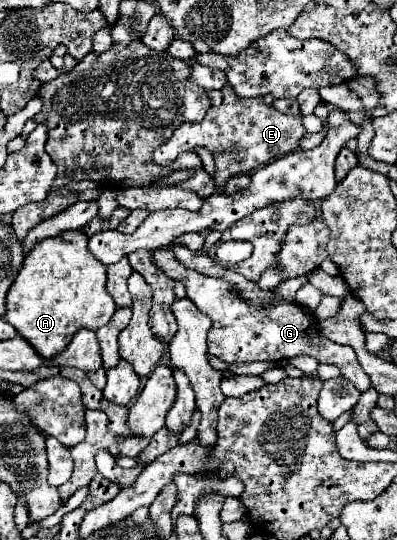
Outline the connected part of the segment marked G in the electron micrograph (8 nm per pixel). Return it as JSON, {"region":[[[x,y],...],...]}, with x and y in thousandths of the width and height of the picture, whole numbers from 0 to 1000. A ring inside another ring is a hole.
{"region":[[[423,459],[388,463],[383,478],[393,493],[403,493],[428,515],[469,522],[474,552],[499,567],[504,578],[514,578],[534,593],[534,607],[524,615],[524,656],[564,667],[569,674],[620,674],[650,667],[710,670],[756,656],[776,656],[811,674],[851,678],[856,693],[877,700],[902,722],[932,719],[932,700],[912,685],[897,652],[882,641],[856,641],[826,630],[816,619],[806,619],[801,593],[786,574],[761,570],[746,559],[715,556],[700,537],[685,541],[695,563],[665,559],[660,567],[645,567],[640,559],[620,556],[605,541],[594,541],[569,515],[534,515],[463,496],[453,485],[443,485]]]}

